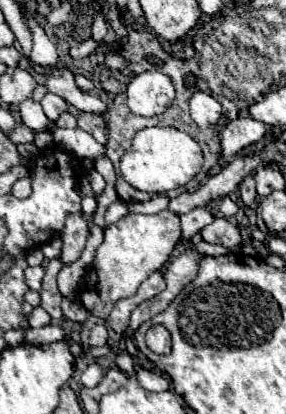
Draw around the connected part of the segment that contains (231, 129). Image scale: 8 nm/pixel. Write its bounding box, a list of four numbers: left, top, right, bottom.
[220,118,266,158]

